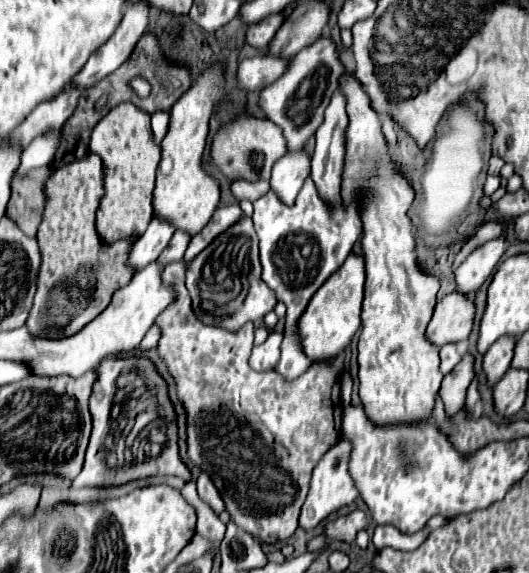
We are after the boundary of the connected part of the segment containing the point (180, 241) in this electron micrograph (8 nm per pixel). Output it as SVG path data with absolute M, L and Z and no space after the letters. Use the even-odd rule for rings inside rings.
M174 232L174 238L170 240L168 248L162 252L162 256L158 258L158 262L164 262L164 264L170 264L170 262L178 262L184 258L184 252L190 244L190 238L186 238L186 234L180 232Z

